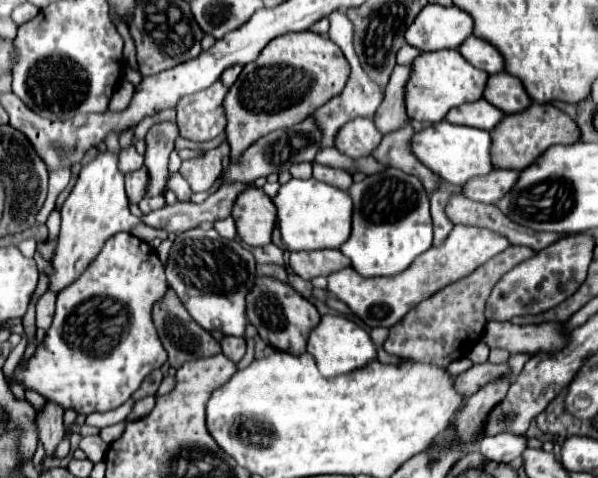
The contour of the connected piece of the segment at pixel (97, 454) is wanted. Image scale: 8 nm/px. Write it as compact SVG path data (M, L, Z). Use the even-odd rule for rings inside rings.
M84 436L80 442L80 450L84 450L92 462L100 462L104 460L108 446L100 440L100 436Z

